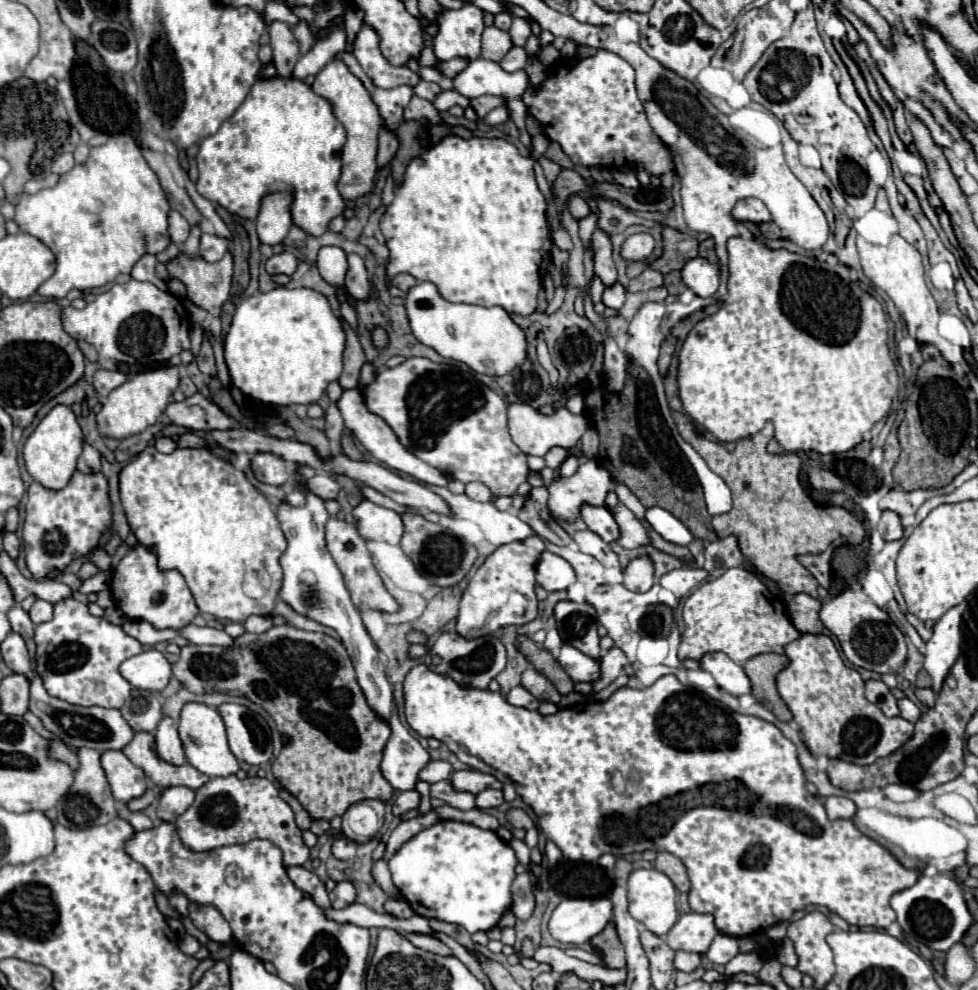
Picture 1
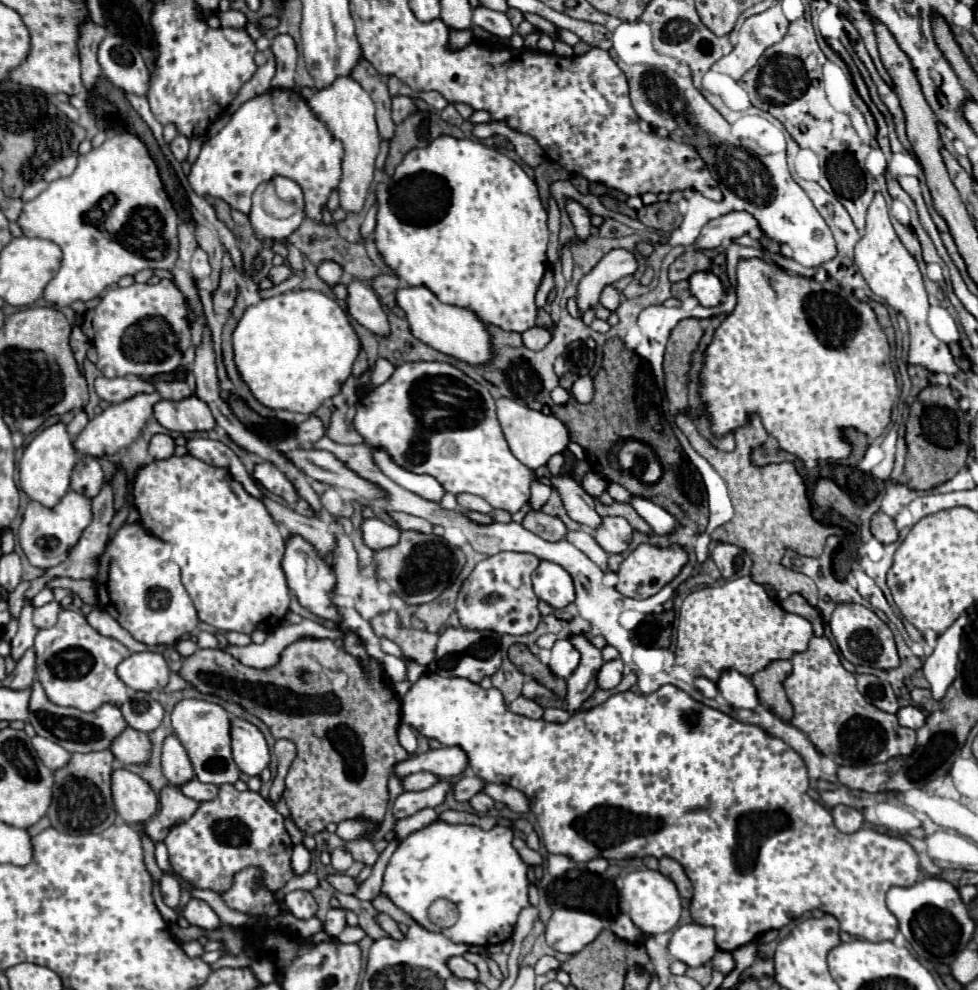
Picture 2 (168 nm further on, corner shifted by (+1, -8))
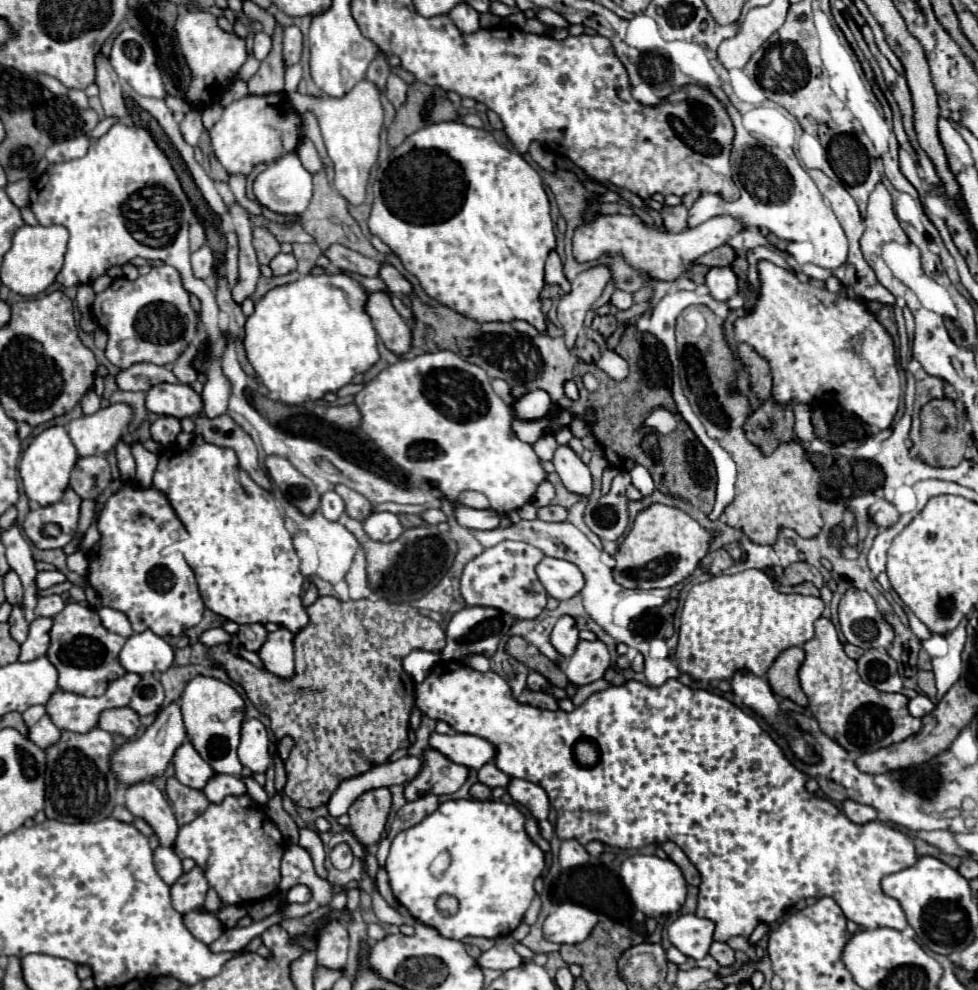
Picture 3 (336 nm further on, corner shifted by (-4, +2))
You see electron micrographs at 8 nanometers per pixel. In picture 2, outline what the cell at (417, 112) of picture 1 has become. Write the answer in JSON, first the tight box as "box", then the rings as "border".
{"box":[392,96,418,124],"border":[[[394,96],[392,98],[392,120],[394,120],[394,124],[400,124],[404,118],[408,118],[414,112],[418,112],[418,108],[412,102],[412,98],[406,98],[406,96]]]}

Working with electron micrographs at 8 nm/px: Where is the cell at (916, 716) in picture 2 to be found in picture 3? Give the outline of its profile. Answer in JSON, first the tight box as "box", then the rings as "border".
{"box":[909,694,935,718],"border":[[[919,694],[919,696],[915,696],[915,698],[909,702],[909,712],[911,712],[913,716],[917,716],[917,718],[923,718],[923,716],[929,714],[933,708],[935,708],[933,702],[931,702],[925,694]]]}

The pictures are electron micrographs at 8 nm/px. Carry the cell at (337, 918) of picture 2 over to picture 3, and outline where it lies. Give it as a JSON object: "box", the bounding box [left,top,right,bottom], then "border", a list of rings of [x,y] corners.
{"box":[317,922,349,970],"border":[[[329,922],[317,942],[317,966],[329,970],[345,970],[347,964],[347,948],[349,948],[349,934],[343,922]]]}

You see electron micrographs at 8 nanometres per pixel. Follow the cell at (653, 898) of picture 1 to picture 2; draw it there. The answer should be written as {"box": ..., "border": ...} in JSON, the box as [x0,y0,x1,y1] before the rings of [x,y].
{"box":[622,870,680,934],"border":[[[636,870],[630,872],[624,878],[624,888],[622,888],[622,908],[628,912],[632,922],[644,932],[644,934],[664,934],[670,932],[678,920],[680,920],[680,894],[674,888],[674,882],[662,876],[658,870]]]}

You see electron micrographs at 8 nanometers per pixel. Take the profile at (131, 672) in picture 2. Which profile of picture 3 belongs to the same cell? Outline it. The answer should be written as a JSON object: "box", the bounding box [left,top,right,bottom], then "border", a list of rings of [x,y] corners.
{"box":[119,630,173,672],"border":[[[151,630],[131,634],[119,652],[119,662],[127,672],[165,672],[173,664],[173,648]]]}

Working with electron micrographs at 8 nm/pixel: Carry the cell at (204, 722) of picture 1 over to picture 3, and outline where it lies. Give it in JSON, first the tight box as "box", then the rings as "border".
{"box":[179,676,245,776],"border":[[[195,676],[183,690],[179,700],[183,722],[187,728],[187,738],[195,746],[195,750],[201,754],[205,762],[213,766],[217,774],[233,774],[239,776],[243,766],[237,758],[237,746],[239,746],[239,732],[245,718],[245,702],[239,696],[239,692],[217,678],[211,676]]]}

